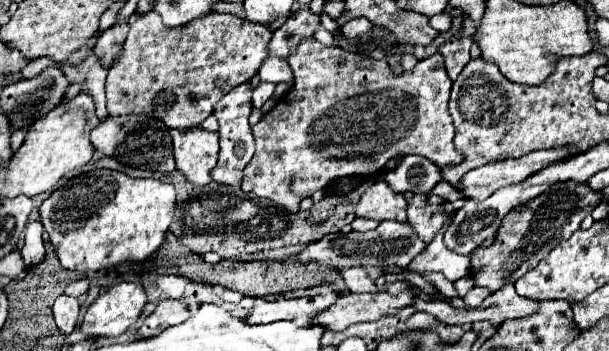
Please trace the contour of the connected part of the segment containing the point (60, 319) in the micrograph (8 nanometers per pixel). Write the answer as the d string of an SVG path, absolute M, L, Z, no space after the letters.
M60 295L54 301L52 313L54 313L54 321L56 321L60 333L70 335L76 329L76 321L78 321L78 313L80 313L80 303L74 297Z

